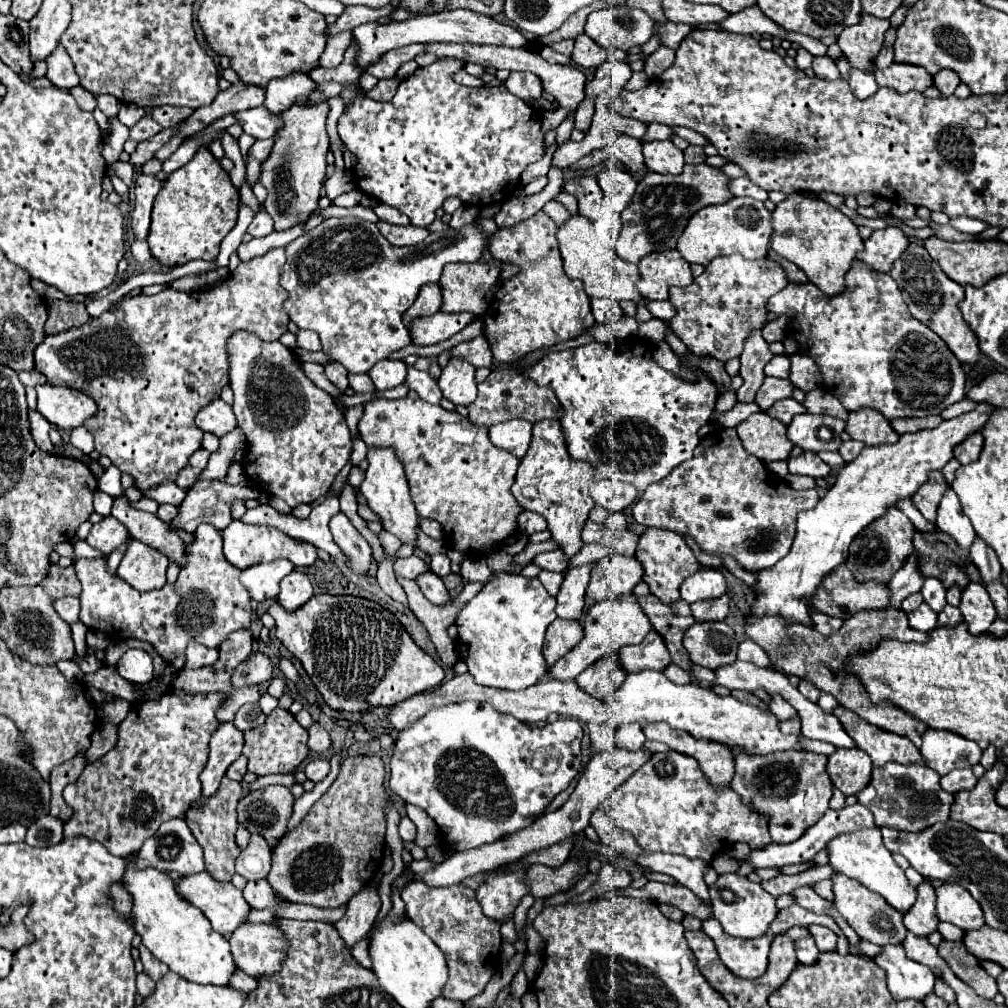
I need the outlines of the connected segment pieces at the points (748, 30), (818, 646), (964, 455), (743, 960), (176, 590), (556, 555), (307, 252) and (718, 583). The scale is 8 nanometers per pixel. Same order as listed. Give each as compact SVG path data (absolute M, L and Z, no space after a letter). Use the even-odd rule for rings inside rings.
M748 6L746 10L742 12L736 12L736 14L730 14L728 20L724 20L720 23L720 28L724 32L734 32L734 34L770 34L770 36L776 36L776 38L782 38L782 40L790 40L790 42L798 42L802 48L806 48L808 52L818 52L822 54L820 48L824 48L824 52L828 52L828 48L810 38L810 36L804 36L804 34L796 34L796 32L790 32L790 30L784 30L782 26L778 26L776 22L772 22L768 16L762 14L762 10L758 6Z
M890 608L870 610L870 612L864 610L864 612L848 618L844 622L844 626L840 628L840 632L836 632L832 636L822 636L820 632L816 632L812 628L806 628L806 626L800 626L800 624L784 628L782 620L774 618L774 616L752 618L750 622L752 622L752 626L746 630L748 638L752 638L756 644L760 644L768 652L768 656L772 658L776 670L780 670L784 674L796 674L802 680L814 682L814 686L818 686L822 692L830 692L844 708L850 708L860 718L868 720L870 724L876 724L882 730L906 736L906 738L910 738L916 744L916 748L920 748L922 734L928 728L924 722L916 720L914 716L906 714L904 710L896 708L894 704L890 706L890 702L872 704L870 698L868 698L868 694L862 690L862 686L860 686L860 682L856 678L852 678L852 676L850 678L846 678L846 676L838 678L838 676L832 674L832 672L840 672L842 670L844 660L846 660L846 656L852 650L864 650L868 646L874 646L884 636L898 638L902 642L910 642L910 640L914 640L914 642L926 642L928 640L926 634L922 634L918 630L912 630L908 626L906 612L902 612L902 610L890 610Z
M972 434L972 438L966 438L964 442L960 442L960 446L956 446L954 450L954 458L960 460L962 464L970 464L980 456L982 450L982 434Z
M708 918L702 922L702 930L714 940L716 950L724 966L740 976L740 978L760 978L768 966L768 954L774 936L762 938L736 938L724 932L716 918Z
M200 524L194 532L192 544L186 544L184 550L188 550L188 566L182 566L180 576L174 584L166 584L158 590L148 590L140 592L132 586L128 586L116 572L108 572L106 568L106 558L82 558L74 560L74 570L76 576L82 584L82 610L80 610L80 620L90 628L104 632L108 638L116 640L128 640L128 638L138 638L142 642L148 642L154 646L154 650L168 662L172 654L182 654L188 646L190 640L200 642L208 648L220 648L220 642L232 634L232 630L242 630L250 628L252 622L252 598L240 584L240 568L230 566L228 560L222 554L222 538L220 532L214 526Z
M552 550L552 552L544 552L544 554L534 556L532 564L540 566L542 570L550 570L550 572L564 572L564 570L566 570L566 566L568 566L568 560L566 560L566 556L564 556L560 550Z
M328 218L286 246L286 264L280 272L280 286L288 292L284 310L298 328L318 332L326 356L340 362L348 372L368 372L378 360L388 358L412 342L402 314L416 300L420 286L438 282L448 262L476 262L484 246L484 232L476 224L464 226L462 230L448 228L442 234L430 232L424 242L404 248L392 246L372 222L360 218Z
M702 566L696 574L688 576L680 586L680 596L686 602L698 602L698 600L710 600L718 598L726 592L726 578L720 570Z

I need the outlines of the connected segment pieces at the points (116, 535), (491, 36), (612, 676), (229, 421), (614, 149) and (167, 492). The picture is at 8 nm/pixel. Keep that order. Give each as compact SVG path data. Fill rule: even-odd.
M106 516L100 522L92 524L90 534L86 538L86 542L92 548L100 550L104 556L114 552L124 540L128 540L128 530L124 530L124 524L112 516Z
M444 10L432 16L418 16L406 22L388 22L388 24L362 24L358 26L352 36L356 38L356 42L360 44L360 52L358 52L358 64L362 68L366 68L368 64L376 62L382 54L394 50L394 48L402 48L414 42L420 44L430 44L430 42L454 42L454 44L494 44L494 46L508 46L508 48L526 48L528 40L524 38L524 34L508 24L502 24L494 18L476 14L472 10Z
M612 654L608 658L600 658L592 666L588 666L580 674L580 678L576 678L576 682L590 694L608 700L618 690L618 686L622 686L624 678L626 678L626 674L624 674L624 670L620 670L618 654Z
M216 398L212 404L204 406L196 414L196 426L204 432L212 432L216 436L224 436L236 426L236 416L232 412L232 406L224 400Z
M622 136L616 140L616 146L606 146L608 154L616 160L620 160L622 164L628 166L628 170L632 172L632 176L636 180L640 180L646 174L646 166L644 166L644 156L642 156L642 144L636 138L630 136Z
M160 482L160 486L152 486L148 490L144 490L142 494L146 498L152 498L156 500L158 504L174 504L174 506L180 506L180 502L184 500L184 492L182 488L178 488L174 482Z

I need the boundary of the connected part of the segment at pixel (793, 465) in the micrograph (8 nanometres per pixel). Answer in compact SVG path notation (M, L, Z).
M802 452L796 458L788 458L788 470L790 474L804 474L812 478L826 478L830 472L830 466L820 460L814 452Z

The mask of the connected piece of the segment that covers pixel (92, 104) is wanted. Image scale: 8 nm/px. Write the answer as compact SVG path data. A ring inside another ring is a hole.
M78 84L76 88L72 88L72 90L70 90L70 94L74 96L74 100L78 102L78 106L80 106L82 110L92 112L92 110L96 108L96 100L94 100L94 96L92 96L92 94L88 94L86 90L82 90L82 86L80 86L80 84Z

